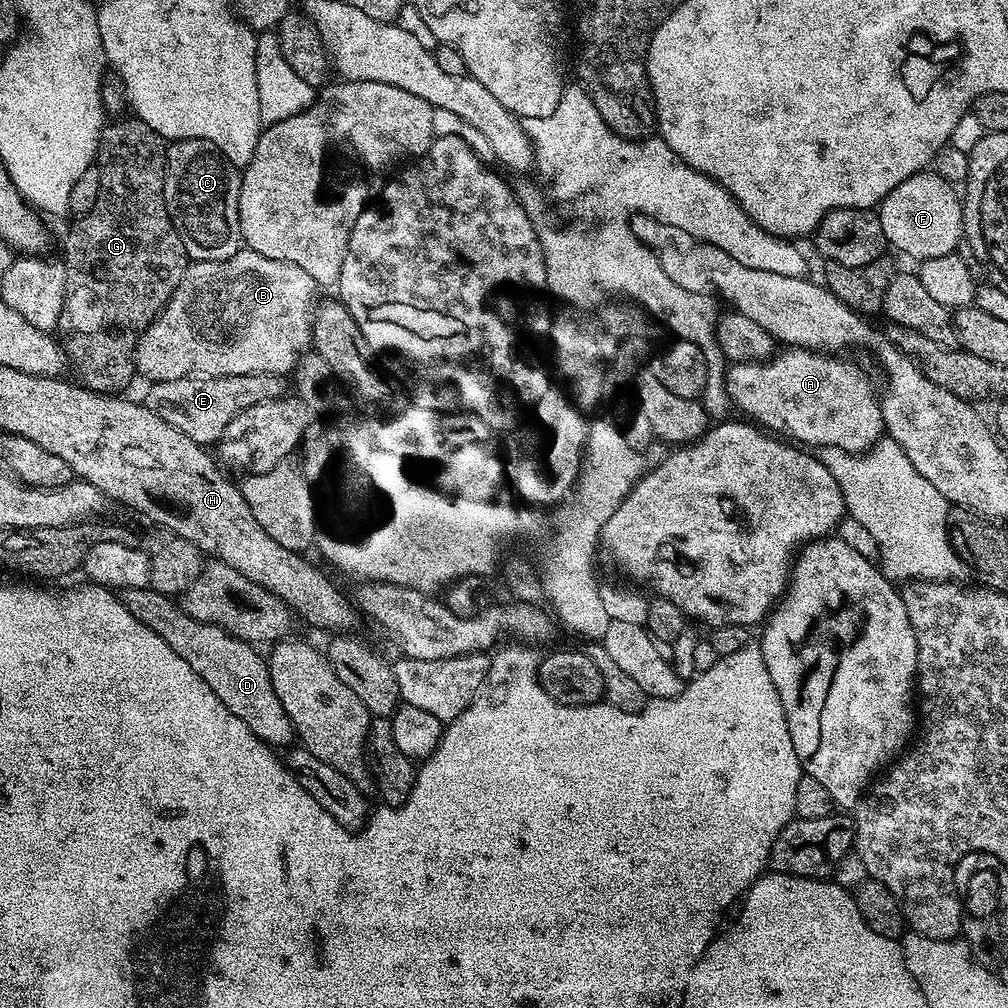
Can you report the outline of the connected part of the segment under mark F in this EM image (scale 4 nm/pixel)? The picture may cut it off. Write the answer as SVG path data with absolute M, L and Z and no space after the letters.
M925 170L906 178L902 186L894 186L888 197L878 205L878 215L882 222L882 234L886 234L889 245L908 256L913 256L916 262L930 258L942 258L953 255L956 248L962 244L964 236L964 205L961 193L956 192L957 185L951 180L942 178L934 170Z

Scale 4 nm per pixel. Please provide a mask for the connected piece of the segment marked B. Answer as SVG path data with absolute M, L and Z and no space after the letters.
M241 247L225 260L189 263L166 306L136 343L136 370L148 382L183 376L237 376L274 374L287 377L312 342L312 318L318 286L302 266L266 258L250 247Z

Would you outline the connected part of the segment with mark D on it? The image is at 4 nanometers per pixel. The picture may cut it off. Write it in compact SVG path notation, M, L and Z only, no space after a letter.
M151 586L146 588L122 588L118 595L126 610L134 614L142 626L150 626L152 634L160 639L162 644L168 647L169 652L176 655L176 659L182 661L185 668L189 668L193 676L197 676L201 684L208 687L210 692L216 695L217 700L222 702L226 710L230 710L232 716L242 718L255 736L264 741L269 746L276 744L288 744L294 740L292 723L282 710L282 702L278 702L278 694L274 694L274 686L270 682L270 670L268 669L267 659L263 655L259 656L257 649L246 643L245 640L238 639L234 634L230 634L225 628L219 628L206 622L198 622L198 618L190 618L183 608L173 597L163 596L160 592L155 592Z

